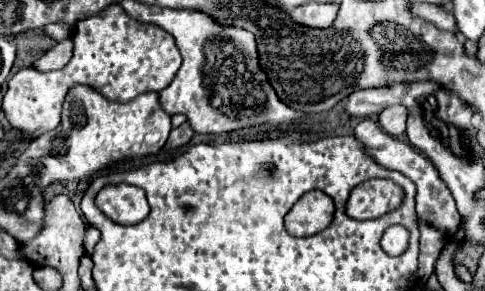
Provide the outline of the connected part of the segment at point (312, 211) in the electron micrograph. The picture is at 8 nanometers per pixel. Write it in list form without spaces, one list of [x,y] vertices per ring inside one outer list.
[[[311,190],[287,212],[285,228],[293,236],[313,236],[331,224],[333,210],[333,200],[325,192]]]

